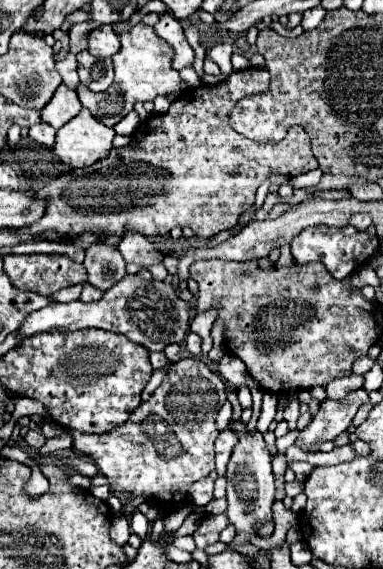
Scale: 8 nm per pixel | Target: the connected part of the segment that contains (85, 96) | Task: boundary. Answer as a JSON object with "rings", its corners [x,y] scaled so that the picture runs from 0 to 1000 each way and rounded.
{"rings":[[[319,37],[303,40],[298,51],[319,72],[313,93],[292,100],[303,128],[298,146],[272,163],[243,163],[217,148],[201,156],[214,188],[225,188],[261,216],[282,223],[298,223],[355,178],[402,178],[407,167],[428,167],[449,178],[449,83],[439,76],[423,76],[397,47],[381,47],[371,40],[329,54],[329,37]]]}

